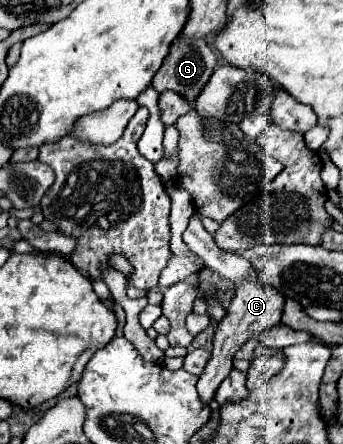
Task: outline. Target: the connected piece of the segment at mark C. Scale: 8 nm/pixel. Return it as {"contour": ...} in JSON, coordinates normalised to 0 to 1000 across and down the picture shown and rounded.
{"contour":[[[566,475],[566,484],[554,489],[554,502],[536,520],[536,547],[554,556],[560,570],[571,570],[601,601],[612,601],[618,610],[630,610],[636,619],[647,619],[653,628],[676,633],[688,642],[682,651],[682,669],[676,682],[665,691],[665,714],[641,723],[641,736],[624,755],[624,786],[618,786],[618,804],[595,827],[595,840],[577,854],[577,890],[589,912],[612,912],[612,903],[624,899],[624,885],[641,867],[641,858],[653,849],[665,849],[665,840],[676,836],[676,804],[694,791],[694,782],[723,768],[729,759],[741,759],[758,745],[781,745],[799,732],[816,727],[822,714],[822,696],[828,696],[828,678],[834,669],[822,660],[810,660],[805,651],[770,642],[764,633],[746,633],[746,606],[735,606],[735,592],[717,579],[700,579],[682,565],[659,565],[641,561],[630,552],[630,543],[618,543],[618,529],[595,516],[589,498],[583,498],[583,480]]]}

